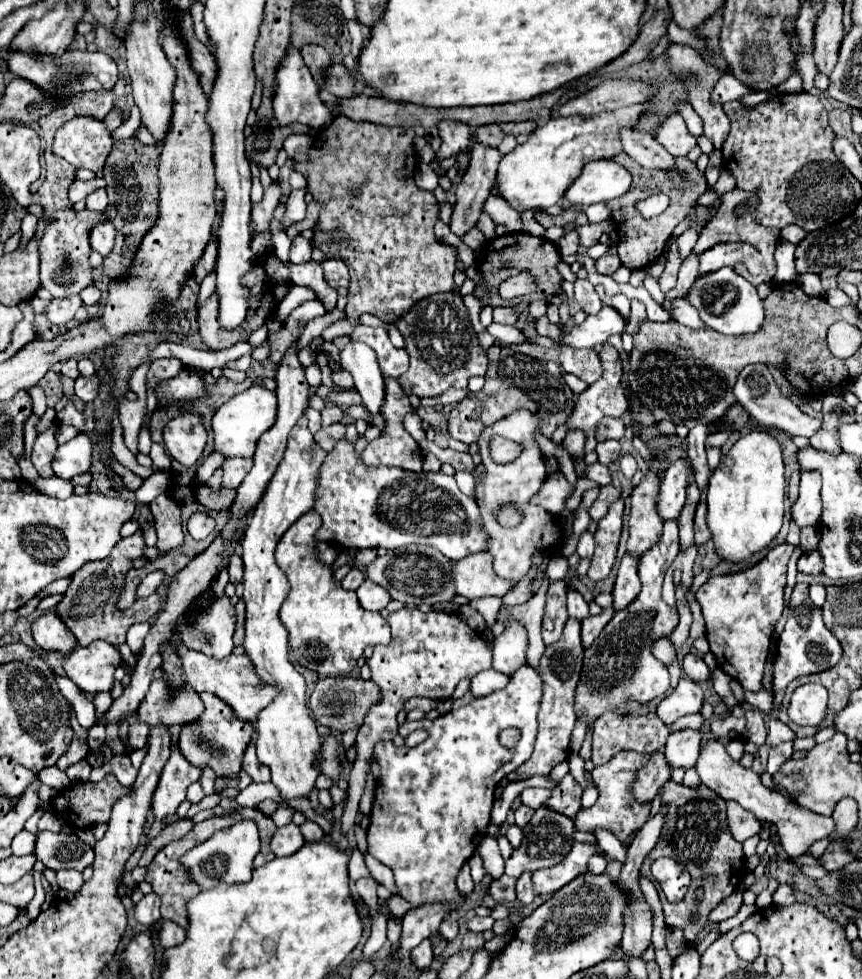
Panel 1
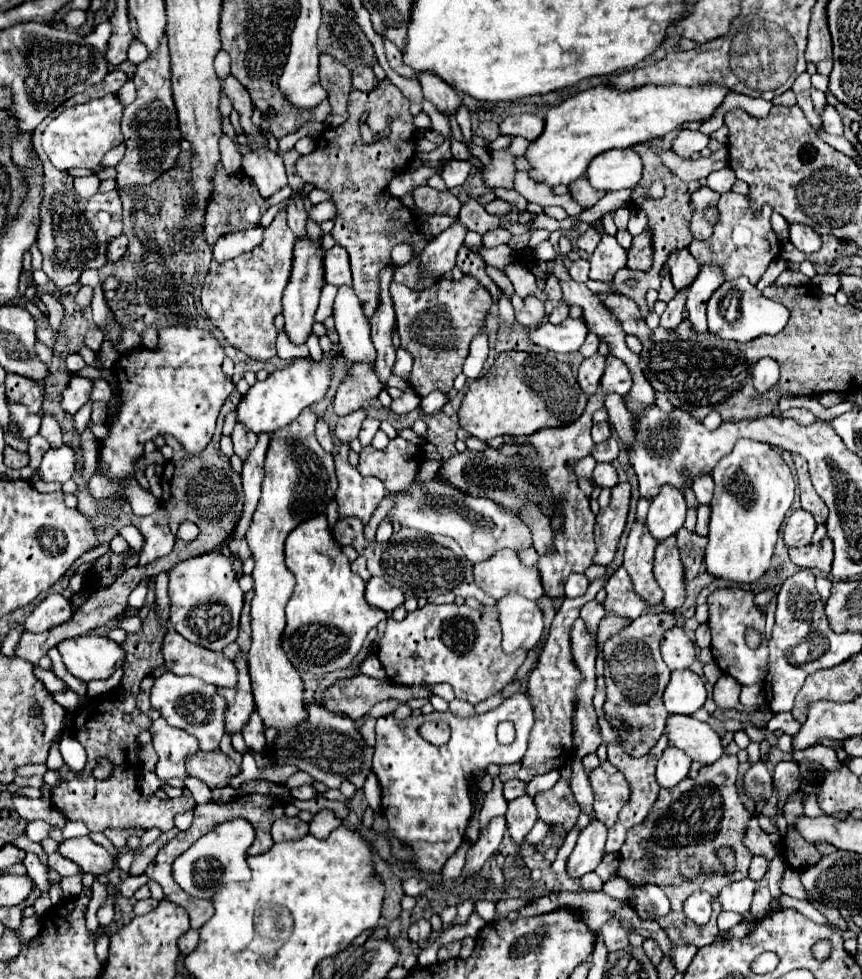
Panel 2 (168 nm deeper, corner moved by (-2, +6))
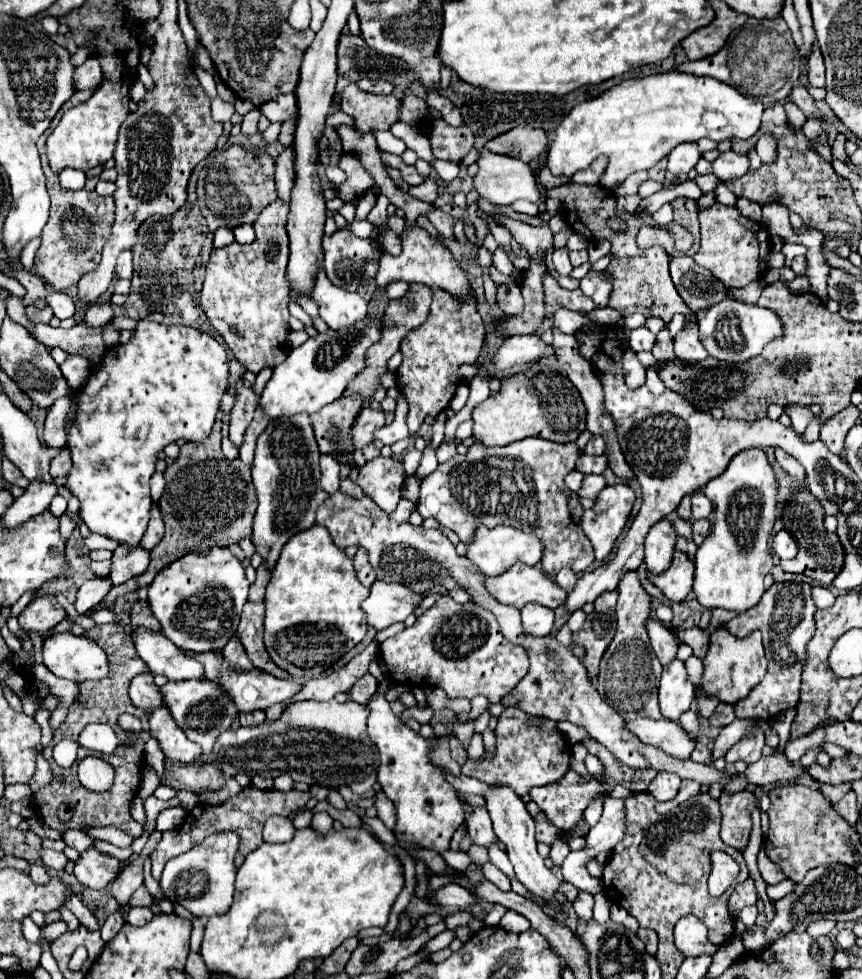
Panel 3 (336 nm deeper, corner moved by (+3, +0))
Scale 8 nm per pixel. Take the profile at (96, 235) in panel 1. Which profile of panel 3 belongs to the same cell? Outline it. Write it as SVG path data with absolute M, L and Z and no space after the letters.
M130 250L120 254L118 264L116 264L116 274L118 278L132 278L132 252Z

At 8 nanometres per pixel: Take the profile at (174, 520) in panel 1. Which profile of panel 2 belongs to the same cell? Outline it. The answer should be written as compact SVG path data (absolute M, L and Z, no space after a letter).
M159 506L149 516L133 516L131 522L145 536L145 546L139 552L139 566L143 566L155 558L161 558L173 550L175 536L169 530L169 516L163 506Z

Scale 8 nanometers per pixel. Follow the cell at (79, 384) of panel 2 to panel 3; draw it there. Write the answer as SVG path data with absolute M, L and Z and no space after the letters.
M70 390L68 396L60 398L60 402L54 402L46 414L44 444L48 448L62 448L66 444L64 442L64 420L70 410L70 404L72 404L72 394L74 394L74 390Z

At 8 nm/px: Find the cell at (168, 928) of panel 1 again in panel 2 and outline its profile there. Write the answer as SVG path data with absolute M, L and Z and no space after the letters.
M187 930L185 934L181 934L181 938L177 940L177 946L181 950L181 954L189 954L193 946L197 946L197 940L199 940L199 932L197 930Z

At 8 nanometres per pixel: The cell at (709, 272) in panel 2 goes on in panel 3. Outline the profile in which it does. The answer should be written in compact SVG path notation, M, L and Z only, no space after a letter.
M696 326L684 328L674 338L674 352L682 364L694 364L694 362L702 362L704 358L708 358L708 352L704 350L704 346L700 346Z

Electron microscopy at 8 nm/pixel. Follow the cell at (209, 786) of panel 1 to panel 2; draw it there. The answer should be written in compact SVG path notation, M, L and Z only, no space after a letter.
M163 672L155 678L151 688L151 708L157 710L171 726L187 730L199 740L201 750L217 750L223 736L223 712L225 700L217 694L215 686L209 686L191 676L177 676L173 672Z

